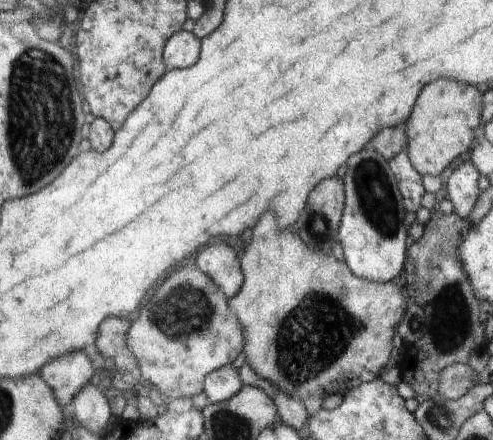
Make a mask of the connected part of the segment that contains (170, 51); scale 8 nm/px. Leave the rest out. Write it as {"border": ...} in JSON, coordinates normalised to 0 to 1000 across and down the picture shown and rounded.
{"border":[[[371,66],[339,89],[331,109],[331,143],[341,159],[375,159],[400,143],[406,120],[406,89],[391,73]]]}

